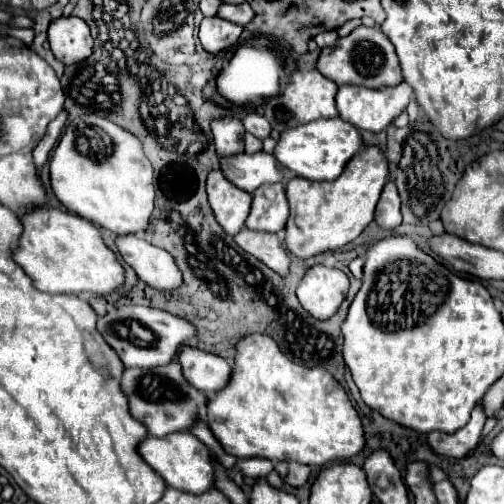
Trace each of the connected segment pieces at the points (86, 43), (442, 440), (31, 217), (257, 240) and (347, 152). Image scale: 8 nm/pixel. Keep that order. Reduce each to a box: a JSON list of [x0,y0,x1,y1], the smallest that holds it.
[[48,17,90,65],[428,403,486,457],[14,207,124,295],[234,227,290,277],[274,117,366,181]]

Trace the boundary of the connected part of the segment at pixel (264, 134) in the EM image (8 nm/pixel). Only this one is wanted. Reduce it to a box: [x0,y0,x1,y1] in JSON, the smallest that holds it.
[242,113,272,139]

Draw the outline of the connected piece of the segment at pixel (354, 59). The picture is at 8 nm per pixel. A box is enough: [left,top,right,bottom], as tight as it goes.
[316,25,402,89]

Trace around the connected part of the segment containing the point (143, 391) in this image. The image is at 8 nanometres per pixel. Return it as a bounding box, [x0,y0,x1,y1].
[122,361,208,437]

